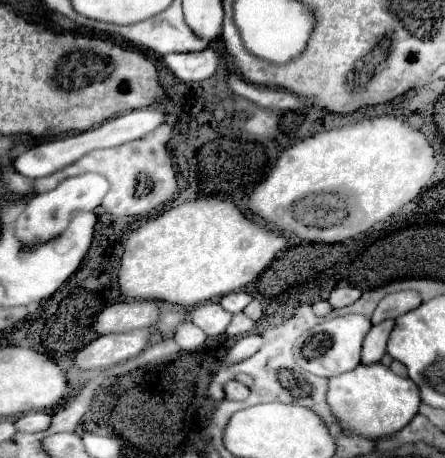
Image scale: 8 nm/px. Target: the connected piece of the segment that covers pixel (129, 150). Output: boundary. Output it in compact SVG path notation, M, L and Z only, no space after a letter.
M163 123L143 139L129 141L111 149L95 149L85 155L85 171L97 171L111 183L111 189L101 203L107 213L117 217L145 215L165 203L177 191L175 171L167 153L167 141L171 139L171 133L173 129Z

